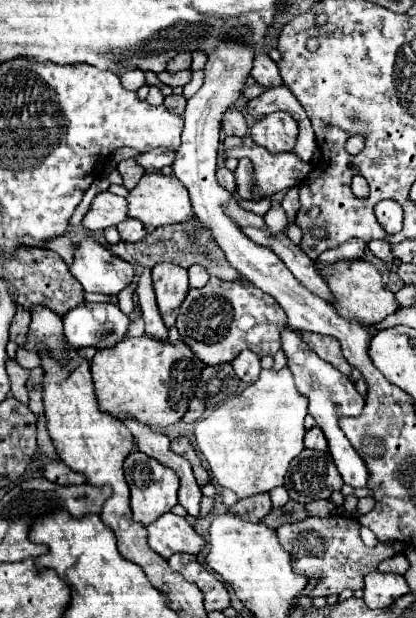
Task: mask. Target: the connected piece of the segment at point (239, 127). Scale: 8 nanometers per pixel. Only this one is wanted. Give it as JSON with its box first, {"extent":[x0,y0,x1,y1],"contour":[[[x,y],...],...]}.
{"extent":[223,109,249,137],"contour":[[[229,109],[225,115],[223,115],[223,135],[231,137],[231,135],[237,135],[237,137],[245,137],[249,131],[247,123],[245,123],[245,117],[241,111],[235,111],[235,109]]]}

